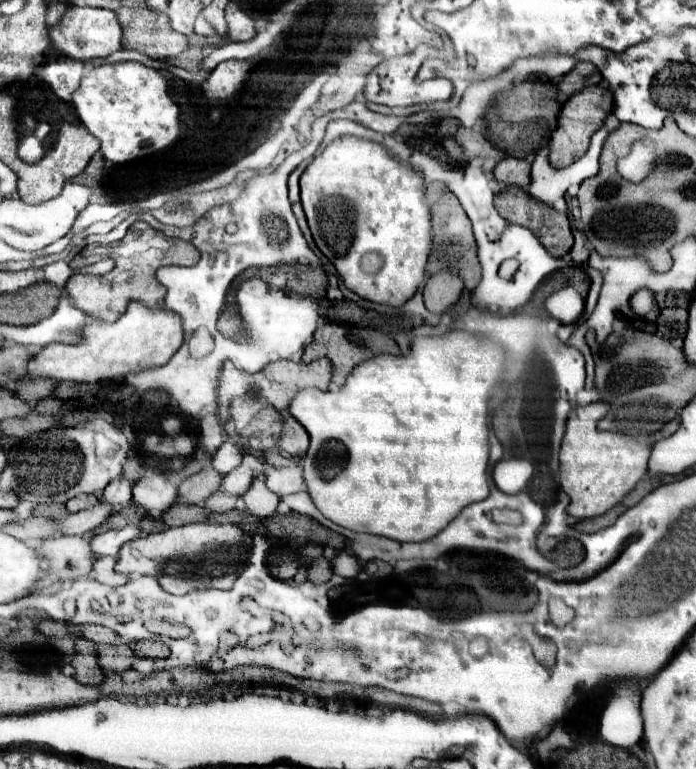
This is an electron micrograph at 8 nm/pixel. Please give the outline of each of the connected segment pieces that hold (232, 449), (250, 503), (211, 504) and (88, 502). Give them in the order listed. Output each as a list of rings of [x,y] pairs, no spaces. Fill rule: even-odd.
[[[225,441],[219,449],[217,449],[217,453],[213,455],[213,469],[215,471],[219,471],[221,475],[227,475],[229,471],[233,471],[239,463],[241,463],[241,459],[243,459],[243,451],[241,451],[241,447],[237,445],[237,443],[233,443],[233,441]]]
[[[263,475],[255,477],[249,491],[243,495],[243,501],[245,501],[245,507],[255,517],[261,517],[261,519],[273,515],[277,505],[279,505],[279,497],[275,497],[275,493],[271,493],[267,489],[267,485],[263,485]]]
[[[217,491],[213,493],[207,501],[205,501],[205,507],[209,511],[229,511],[229,509],[235,509],[235,503],[237,503],[237,495],[231,495],[231,493],[223,493],[223,491]]]
[[[79,495],[79,497],[73,497],[67,501],[67,513],[77,513],[77,511],[83,511],[83,509],[89,509],[97,503],[99,499],[95,495]]]

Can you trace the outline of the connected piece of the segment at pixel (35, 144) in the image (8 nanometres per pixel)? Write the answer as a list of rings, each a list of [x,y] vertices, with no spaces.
[[[25,135],[25,137],[21,137],[17,154],[20,159],[27,163],[36,163],[43,158],[45,151],[43,151],[43,145],[37,137]]]

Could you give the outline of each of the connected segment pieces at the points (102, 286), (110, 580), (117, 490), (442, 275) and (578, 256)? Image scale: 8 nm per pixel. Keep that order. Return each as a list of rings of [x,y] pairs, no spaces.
[[[169,239],[169,249],[167,251],[159,251],[159,249],[149,249],[145,253],[137,253],[131,257],[115,257],[117,265],[111,273],[107,275],[81,275],[75,273],[71,275],[71,279],[67,281],[67,291],[73,299],[73,305],[89,315],[95,315],[103,321],[115,321],[117,317],[123,315],[123,311],[127,309],[131,299],[139,299],[143,301],[147,307],[157,307],[163,303],[163,297],[167,293],[167,289],[163,289],[163,285],[159,285],[155,271],[163,265],[195,265],[199,261],[201,253],[195,245],[191,245],[189,241],[183,239]]]
[[[99,557],[95,561],[95,565],[93,565],[91,577],[101,581],[101,583],[107,583],[107,585],[123,585],[123,583],[127,583],[127,579],[129,579],[127,575],[113,571],[115,569],[115,561],[117,559],[113,559],[113,557]]]
[[[119,477],[115,481],[111,481],[105,491],[103,491],[103,501],[111,503],[111,505],[117,505],[117,507],[125,507],[131,503],[131,489],[133,489],[133,483],[127,481],[125,477]]]
[[[441,269],[439,273],[431,275],[425,283],[423,297],[425,305],[433,313],[445,313],[461,295],[463,279],[449,269]]]
[[[581,233],[575,235],[575,245],[571,249],[571,259],[575,263],[585,263],[589,259],[589,249],[585,247],[585,237]]]

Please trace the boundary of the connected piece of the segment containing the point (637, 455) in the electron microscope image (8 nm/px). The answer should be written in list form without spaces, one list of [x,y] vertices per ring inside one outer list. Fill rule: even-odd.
[[[591,403],[577,405],[567,417],[567,429],[559,453],[559,483],[563,491],[571,497],[567,513],[577,519],[597,517],[607,513],[613,505],[621,503],[623,497],[641,481],[647,473],[647,461],[651,455],[651,445],[639,441],[637,437],[617,433],[617,431],[599,431],[597,421],[605,417],[611,409],[609,403]]]

